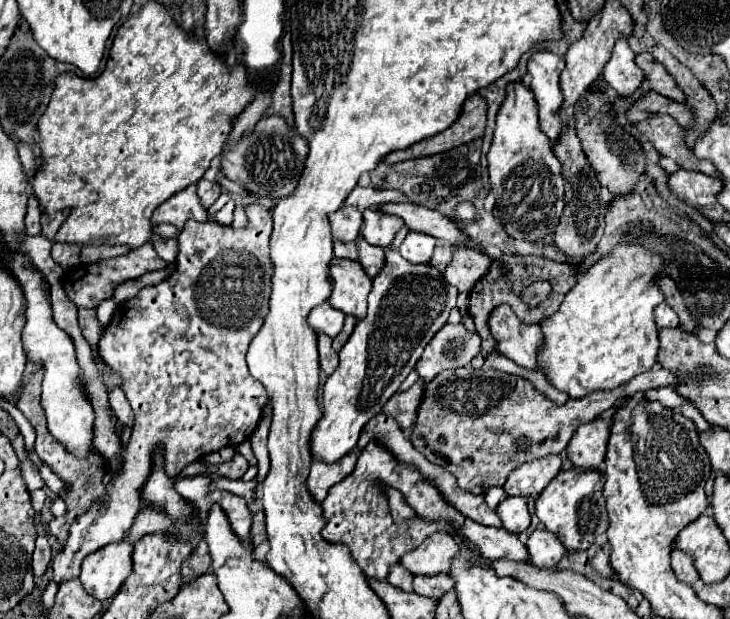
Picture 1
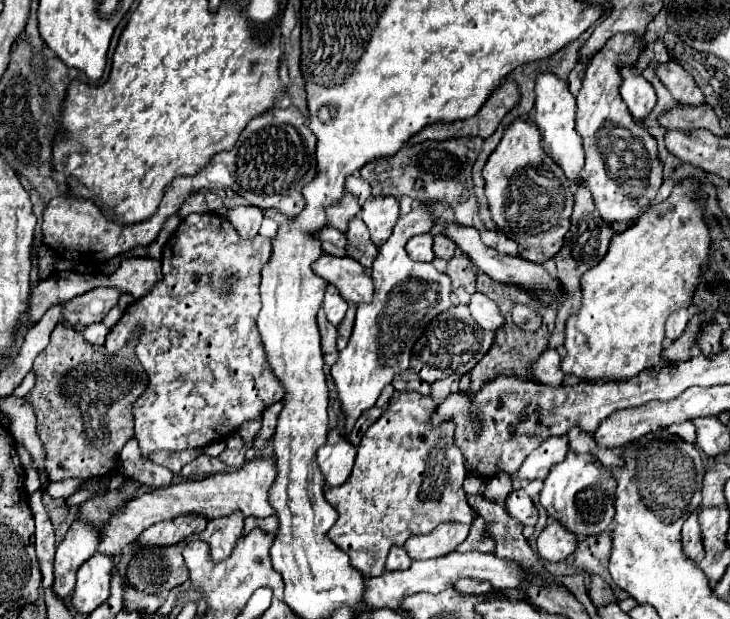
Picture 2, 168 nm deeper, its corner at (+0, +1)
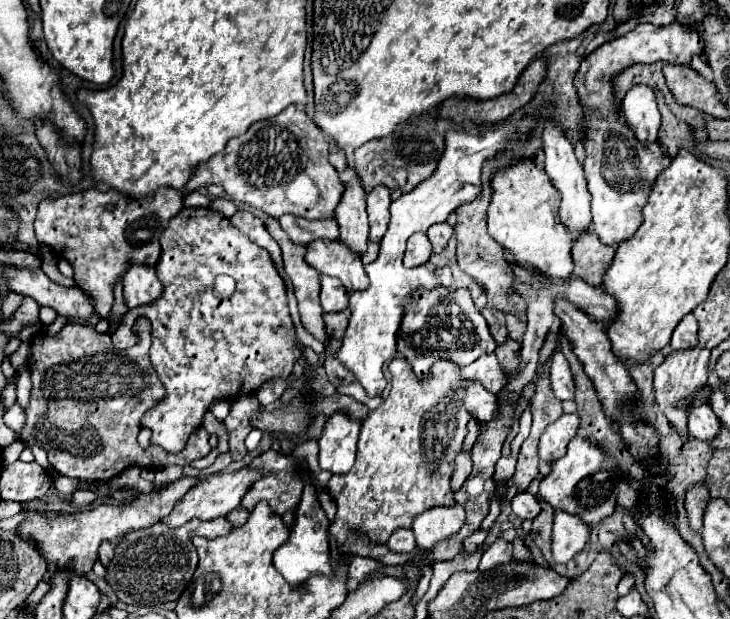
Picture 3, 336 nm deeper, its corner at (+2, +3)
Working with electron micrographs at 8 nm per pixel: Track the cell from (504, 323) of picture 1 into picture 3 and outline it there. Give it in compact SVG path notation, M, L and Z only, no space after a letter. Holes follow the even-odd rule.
M560 350L554 352L552 364L550 364L550 386L554 390L554 396L560 400L570 400L574 396L574 380L568 368L566 358L562 356Z

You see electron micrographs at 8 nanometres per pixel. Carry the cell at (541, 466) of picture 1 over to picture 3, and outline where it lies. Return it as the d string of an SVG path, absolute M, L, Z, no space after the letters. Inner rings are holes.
M564 414L556 422L552 422L538 444L538 458L546 462L554 462L566 454L568 442L576 436L580 418L578 414Z

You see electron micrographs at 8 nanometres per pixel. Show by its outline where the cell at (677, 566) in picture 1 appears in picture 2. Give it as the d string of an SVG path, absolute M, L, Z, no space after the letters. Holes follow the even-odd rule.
M694 510L688 520L682 526L682 544L684 544L684 554L692 560L698 558L698 554L704 550L702 546L702 536L700 536L700 522L698 522L698 510Z

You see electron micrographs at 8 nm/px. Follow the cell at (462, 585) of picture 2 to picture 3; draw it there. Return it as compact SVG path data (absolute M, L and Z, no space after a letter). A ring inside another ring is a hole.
M496 540L484 554L482 554L482 560L480 560L480 566L478 570L488 570L488 568L494 568L502 562L508 562L512 560L512 544L506 542L506 540Z

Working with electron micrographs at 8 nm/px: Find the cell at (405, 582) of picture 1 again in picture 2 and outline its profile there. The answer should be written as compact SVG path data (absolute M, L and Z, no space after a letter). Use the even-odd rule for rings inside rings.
M392 546L388 552L388 560L386 560L386 570L406 570L410 568L412 558L406 554L406 550L402 546Z

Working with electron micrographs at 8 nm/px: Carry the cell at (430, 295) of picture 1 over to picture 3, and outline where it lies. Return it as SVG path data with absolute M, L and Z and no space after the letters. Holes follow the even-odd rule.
M518 116L516 122L502 122L496 130L482 130L476 126L470 132L446 132L446 150L438 162L438 170L424 182L420 182L412 192L402 194L390 206L390 224L388 232L380 242L378 258L366 264L366 276L370 286L364 292L354 292L350 296L350 324L342 346L334 352L334 356L356 376L356 380L364 386L370 398L380 396L386 378L382 376L384 364L396 356L396 336L400 330L400 320L404 318L404 308L412 300L412 292L418 288L432 290L440 286L438 274L430 266L416 266L404 268L402 254L406 250L406 240L414 232L428 230L432 224L444 222L450 212L454 212L460 204L474 200L480 194L480 168L482 162L504 148L504 142L512 138L516 132L528 134L534 128L534 120ZM482 132L482 134L480 134Z

